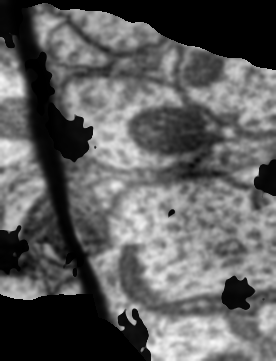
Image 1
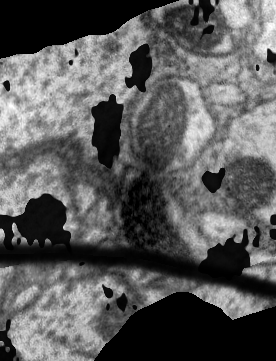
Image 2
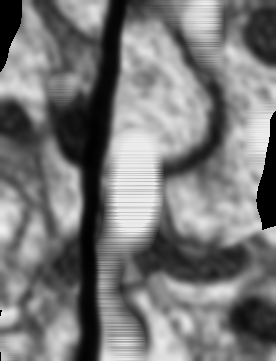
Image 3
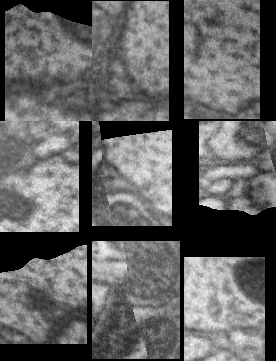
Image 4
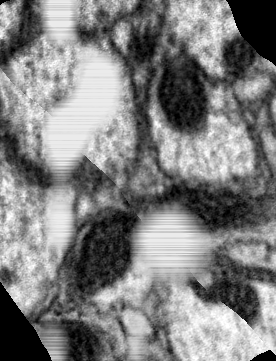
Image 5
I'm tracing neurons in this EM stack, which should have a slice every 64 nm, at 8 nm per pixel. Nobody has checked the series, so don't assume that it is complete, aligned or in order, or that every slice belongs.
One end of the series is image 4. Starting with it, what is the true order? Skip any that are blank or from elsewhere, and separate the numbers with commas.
4, 3, 1, 5, 2

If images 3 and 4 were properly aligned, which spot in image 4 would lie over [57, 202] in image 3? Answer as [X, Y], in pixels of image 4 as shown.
[217, 320]

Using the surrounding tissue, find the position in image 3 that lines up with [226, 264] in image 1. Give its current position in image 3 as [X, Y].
[158, 71]

